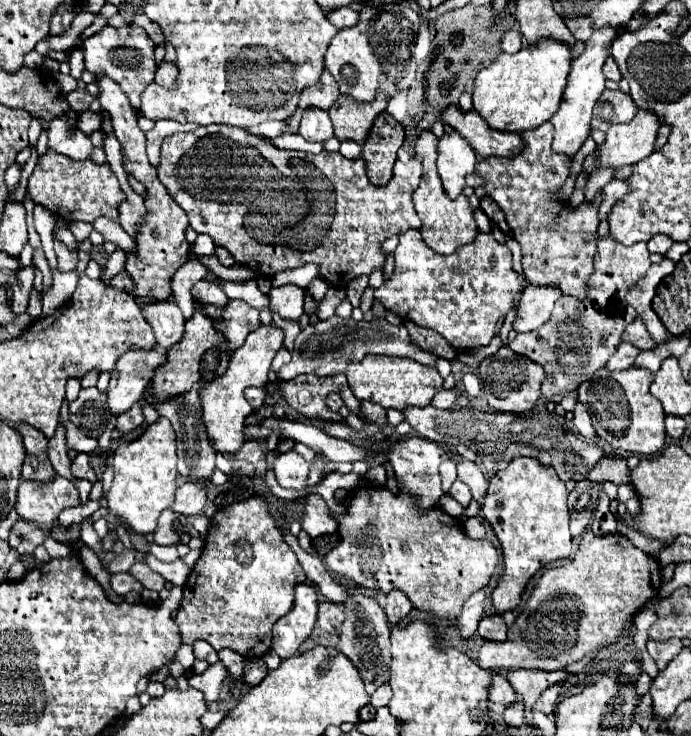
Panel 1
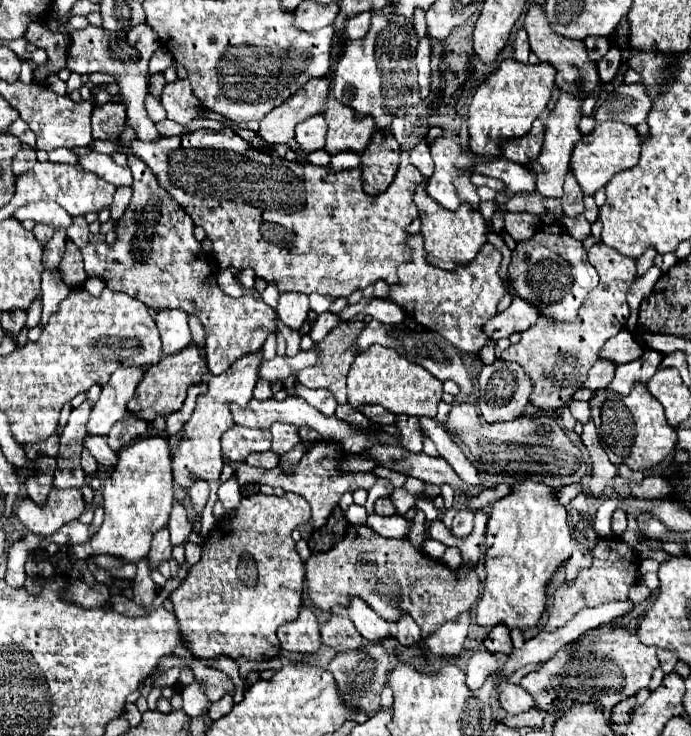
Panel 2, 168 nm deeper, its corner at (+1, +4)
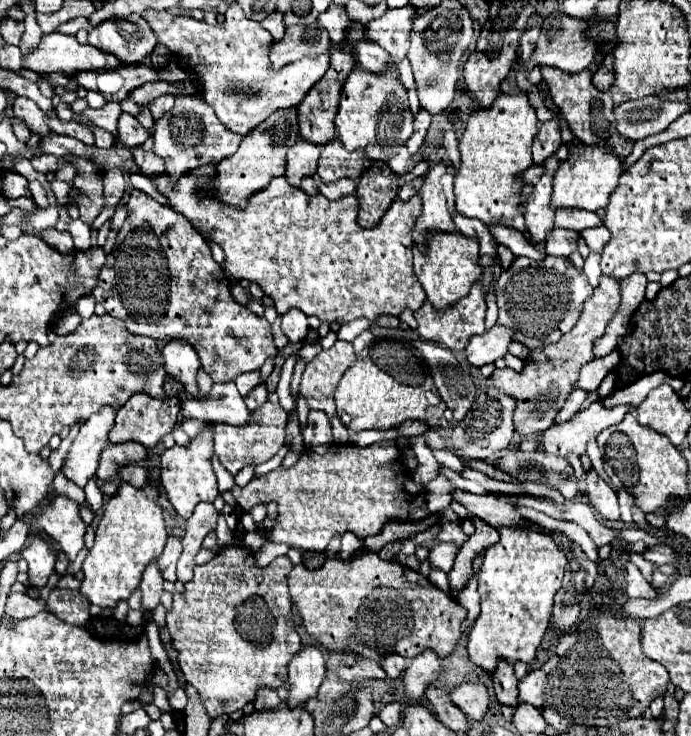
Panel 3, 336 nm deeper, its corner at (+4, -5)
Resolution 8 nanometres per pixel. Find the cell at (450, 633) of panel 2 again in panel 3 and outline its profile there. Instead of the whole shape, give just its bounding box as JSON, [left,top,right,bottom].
[404,649,444,701]

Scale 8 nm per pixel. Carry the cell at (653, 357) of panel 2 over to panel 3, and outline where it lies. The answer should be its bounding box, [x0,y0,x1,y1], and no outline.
[538,399,628,457]

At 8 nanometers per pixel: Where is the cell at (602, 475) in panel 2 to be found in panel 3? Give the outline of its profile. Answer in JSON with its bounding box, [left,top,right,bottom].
[586,469,620,519]

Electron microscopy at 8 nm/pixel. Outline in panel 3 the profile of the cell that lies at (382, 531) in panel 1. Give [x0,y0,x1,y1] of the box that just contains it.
[288,549,468,661]

